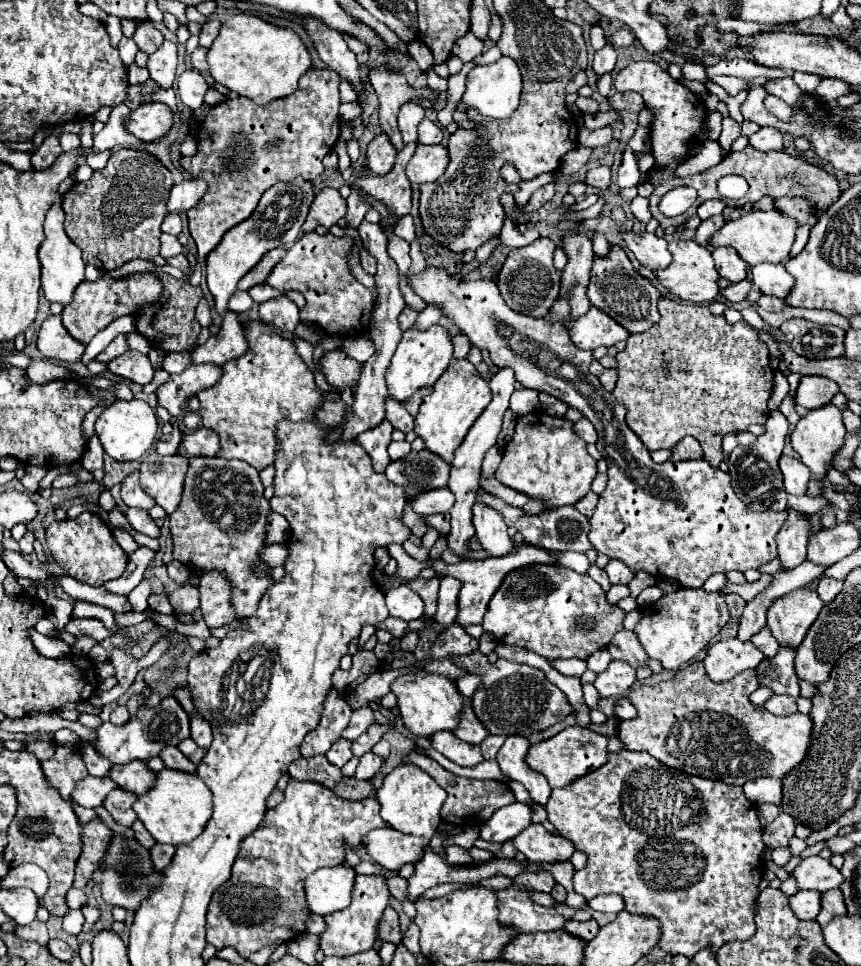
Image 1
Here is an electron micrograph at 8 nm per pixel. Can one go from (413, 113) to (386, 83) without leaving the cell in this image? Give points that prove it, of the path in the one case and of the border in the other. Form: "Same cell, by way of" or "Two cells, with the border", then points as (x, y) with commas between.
Two cells, with the border (406, 145), (403, 142), (403, 137), (401, 131), (399, 130), (398, 113), (403, 104), (417, 100)

